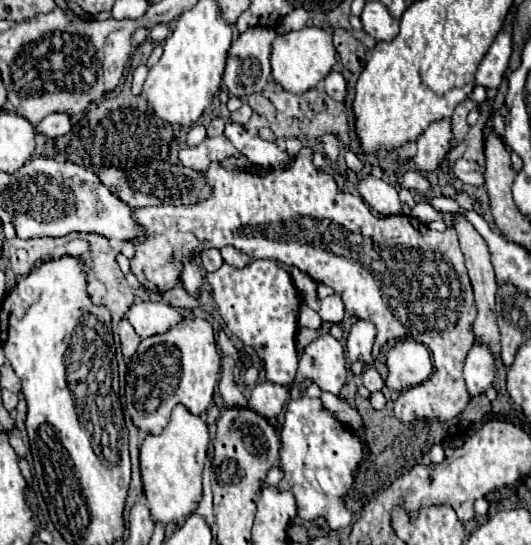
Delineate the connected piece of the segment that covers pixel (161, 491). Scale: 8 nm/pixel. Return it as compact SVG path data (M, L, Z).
M177 405L171 413L169 425L161 435L147 435L139 461L141 461L141 481L143 481L143 493L147 499L147 507L151 513L151 519L161 525L175 523L177 527L187 521L191 513L195 513L203 489L201 489L201 477L203 477L203 465L207 459L207 445L209 445L209 431L201 417L191 415L183 405Z

